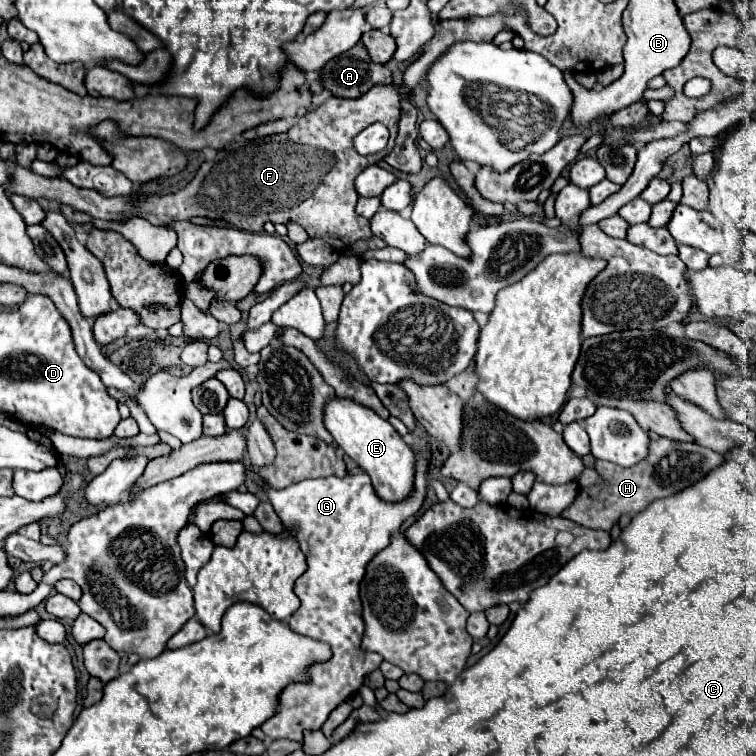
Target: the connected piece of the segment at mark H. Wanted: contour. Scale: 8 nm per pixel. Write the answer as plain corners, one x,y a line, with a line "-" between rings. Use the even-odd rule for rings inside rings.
668,438
652,440
648,446
648,456
632,468
620,468
612,462
594,460
594,470
598,472
602,484
580,488
580,496
576,496
576,500
562,512
562,516
586,528
610,530
612,524
618,522
622,514
632,516
636,512
642,512
652,500
666,498
670,494
684,490
686,486
698,482
710,470
720,466
722,462
724,462
722,454
692,442
676,442

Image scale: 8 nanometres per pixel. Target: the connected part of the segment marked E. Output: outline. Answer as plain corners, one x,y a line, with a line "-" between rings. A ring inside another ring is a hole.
334,396
324,406
324,424
326,424
328,432
332,434
334,442
352,460
356,460
358,466
372,478
376,494
382,500
388,500
388,502
404,500
408,496
408,492
412,492
416,456
388,420
380,418
374,410
368,410
366,406
362,406
354,400

